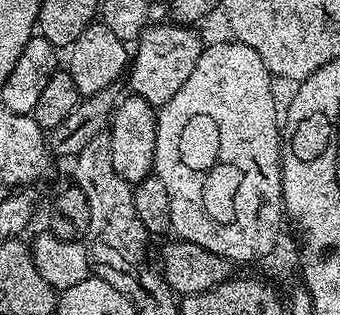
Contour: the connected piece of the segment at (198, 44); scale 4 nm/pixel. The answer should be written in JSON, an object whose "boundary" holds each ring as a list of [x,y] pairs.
{"boundary":[[[166,21],[146,27],[141,38],[136,40],[135,50],[131,55],[131,62],[127,68],[127,80],[129,79],[128,90],[132,94],[143,97],[153,108],[160,109],[183,89],[187,77],[195,70],[201,52],[207,44],[201,39],[197,29],[189,25],[182,25],[174,21]]]}

